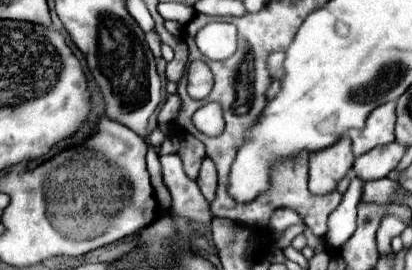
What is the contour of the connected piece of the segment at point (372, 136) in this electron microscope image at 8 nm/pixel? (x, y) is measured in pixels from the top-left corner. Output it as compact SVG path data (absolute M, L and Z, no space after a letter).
M396 101L376 107L366 121L364 129L352 129L348 135L352 139L352 151L356 157L368 153L378 145L388 145L394 141L394 123L396 123Z

